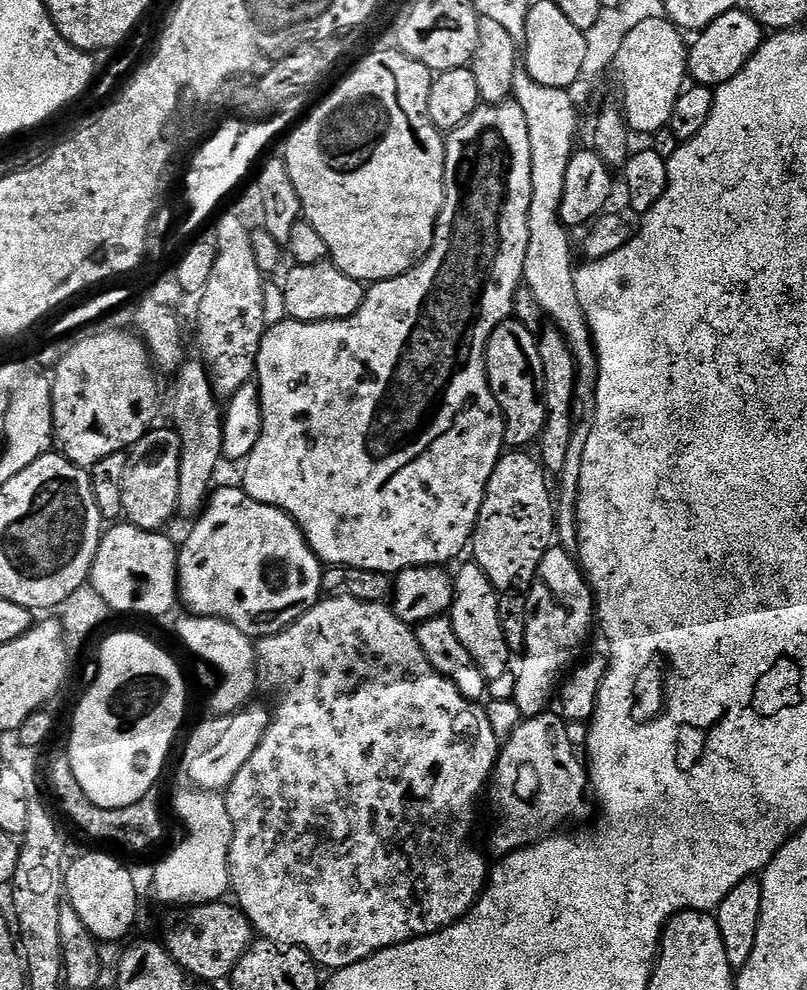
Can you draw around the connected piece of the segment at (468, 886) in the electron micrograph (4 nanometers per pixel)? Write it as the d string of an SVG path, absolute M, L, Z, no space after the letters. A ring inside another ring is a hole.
M330 596L321 599L309 612L302 614L289 628L282 629L276 636L259 637L255 641L254 647L256 650L256 678L259 691L261 693L263 691L269 692L272 696L280 697L276 700L276 708L273 707L271 709L272 720L268 723L268 729L265 730L264 737L258 742L258 748L254 750L254 754L250 754L250 758L242 766L242 770L230 782L224 796L226 810L230 814L230 822L232 823L232 845L228 855L230 892L231 895L236 895L237 901L235 900L235 903L240 911L248 917L248 921L252 923L253 929L265 940L274 940L278 944L294 948L305 948L321 969L335 970L350 966L354 962L362 962L366 958L370 958L375 952L381 952L383 948L389 948L395 944L404 944L407 940L417 940L419 936L429 936L435 932L441 932L443 928L448 928L452 924L457 924L475 906L476 901L480 899L480 895L484 892L490 875L490 863L488 864L487 858L472 845L471 836L472 827L476 824L476 803L479 802L480 796L482 800L492 779L492 772L496 768L496 760L500 756L502 740L501 737L496 737L496 732L492 729L492 724L488 721L487 714L480 709L481 705L467 700L457 690L452 680L442 674L438 674L438 670L434 670L434 666L430 666L422 646L418 646L418 638L415 631L409 625L403 624L396 617L391 607L384 602L379 604L374 602L358 602L358 598L346 598L345 596Z

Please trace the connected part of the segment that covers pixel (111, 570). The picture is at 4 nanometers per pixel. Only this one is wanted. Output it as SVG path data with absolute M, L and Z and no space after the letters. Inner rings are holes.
M116 522L103 533L92 563L90 587L113 613L137 612L164 616L178 604L177 545L163 531L147 532L127 522Z

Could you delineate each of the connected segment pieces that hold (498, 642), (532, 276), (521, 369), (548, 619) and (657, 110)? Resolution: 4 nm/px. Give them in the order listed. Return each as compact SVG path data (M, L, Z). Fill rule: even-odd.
M475 562L467 563L454 572L450 619L454 626L454 634L458 634L458 642L466 646L470 658L474 658L484 679L492 681L510 671L508 664L510 653L506 646L506 638L502 634L500 621L500 596L490 578L486 578L484 571Z
M518 64L514 72L514 84L512 86L513 101L522 110L526 117L527 134L530 137L531 154L531 198L530 209L527 215L527 248L526 257L523 262L523 285L530 290L530 294L543 315L555 323L553 324L563 336L568 349L576 361L575 395L577 399L588 401L596 390L597 360L595 348L592 347L591 332L585 316L582 314L581 306L578 303L577 291L574 289L574 264L570 258L570 236L569 231L559 221L562 192L565 189L566 168L569 166L569 158L574 154L574 136L576 134L576 113L577 106L571 100L567 89L546 87L536 83L528 74L528 69Z
M516 319L503 320L488 336L488 345L484 348L484 373L488 376L488 388L496 400L499 415L504 415L504 444L508 450L524 450L532 439L539 437L546 427L546 409L542 403L542 392L538 387L538 372L534 360L528 357L528 351L533 351L534 338L529 335L529 327Z
M553 546L548 549L547 554L536 571L536 578L532 581L526 592L528 602L528 621L526 622L526 638L524 639L524 650L519 657L520 669L515 669L516 681L511 703L521 713L521 717L540 716L549 711L551 702L558 692L562 674L567 673L581 659L580 651L588 640L592 628L594 632L594 597L592 589L588 587L588 581L577 562L577 559L564 547Z
M667 17L649 18L628 31L620 44L620 50L613 60L612 72L616 74L618 88L622 96L621 109L625 123L633 133L652 134L663 131L669 122L677 98L684 90L683 82L687 79L687 43L679 28Z

